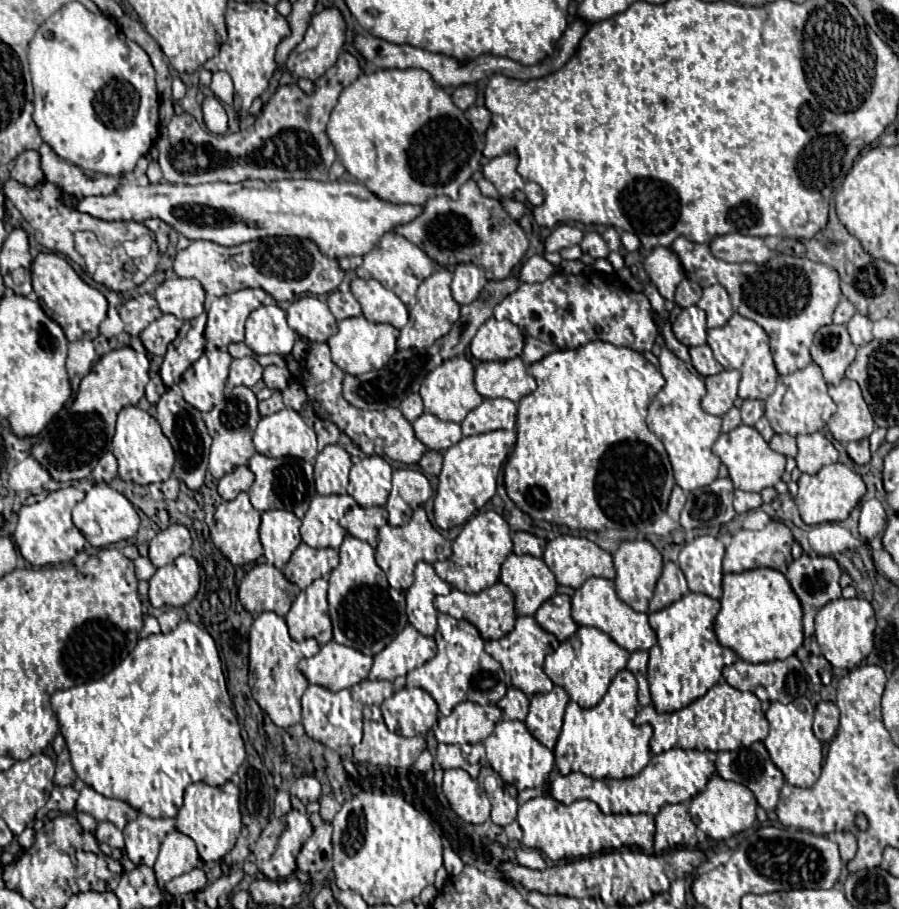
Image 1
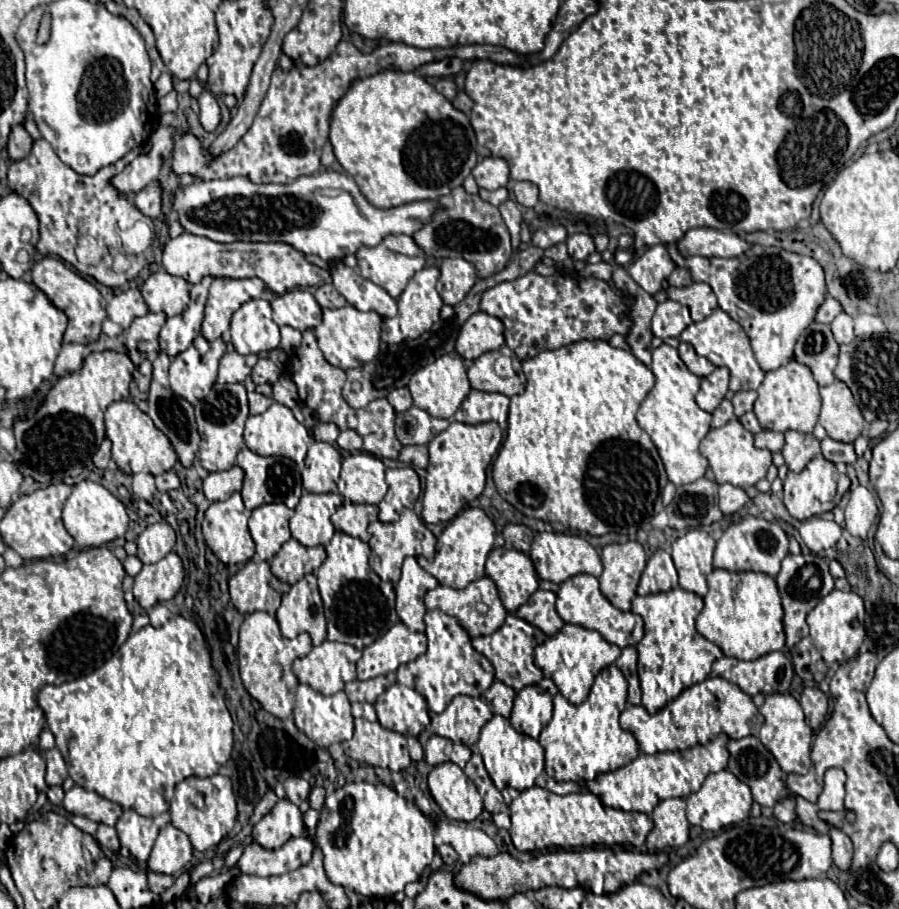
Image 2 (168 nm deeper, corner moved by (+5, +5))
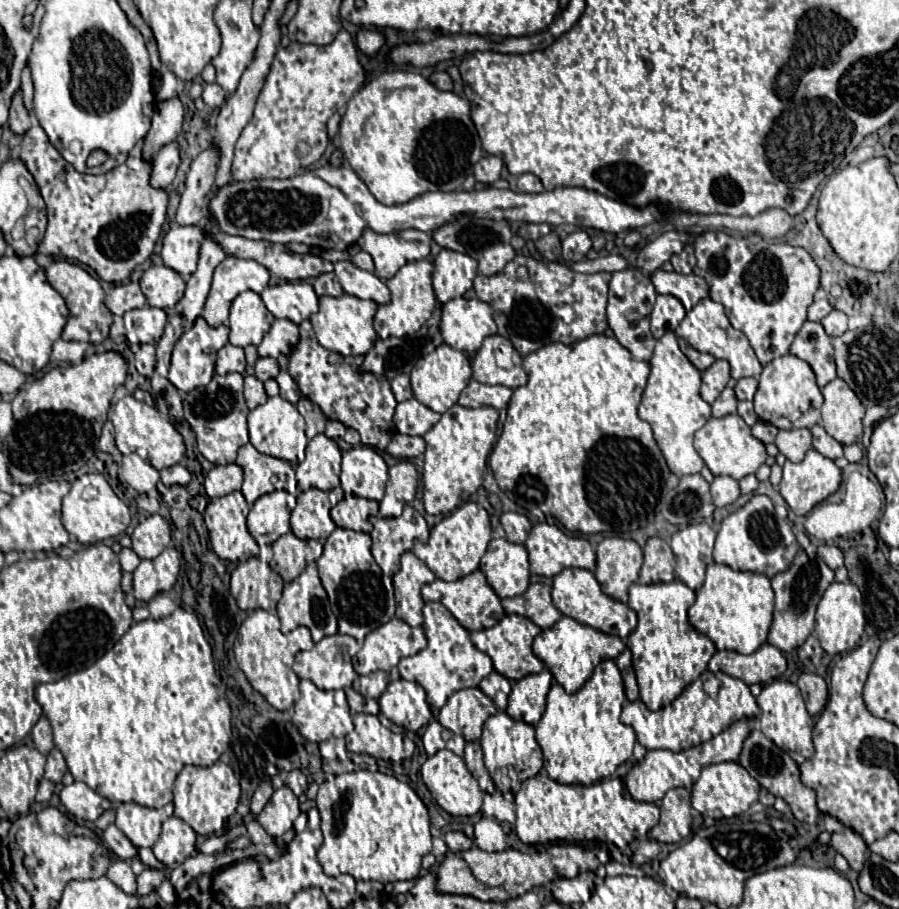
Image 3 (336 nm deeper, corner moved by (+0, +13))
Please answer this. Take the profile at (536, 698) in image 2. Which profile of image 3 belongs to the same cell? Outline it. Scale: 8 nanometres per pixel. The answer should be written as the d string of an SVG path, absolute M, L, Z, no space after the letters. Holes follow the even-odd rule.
M546 668L538 674L524 676L522 680L514 682L512 692L508 696L506 714L512 716L514 720L522 720L536 726L544 714L546 694L550 686L552 686L552 674Z

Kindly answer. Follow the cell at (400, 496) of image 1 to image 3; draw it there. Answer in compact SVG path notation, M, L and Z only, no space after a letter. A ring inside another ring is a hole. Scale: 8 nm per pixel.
M398 460L390 470L385 494L379 502L379 515L384 518L398 517L406 504L416 497L418 472L408 460Z

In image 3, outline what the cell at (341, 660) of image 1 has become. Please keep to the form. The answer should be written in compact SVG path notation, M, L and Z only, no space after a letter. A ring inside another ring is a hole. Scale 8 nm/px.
M334 634L322 638L318 644L314 644L312 650L308 652L298 652L296 662L292 664L292 670L296 672L298 678L306 678L314 682L320 690L340 690L352 686L352 682L358 678L358 674L352 668L352 656L360 650L358 642L352 636L344 634Z

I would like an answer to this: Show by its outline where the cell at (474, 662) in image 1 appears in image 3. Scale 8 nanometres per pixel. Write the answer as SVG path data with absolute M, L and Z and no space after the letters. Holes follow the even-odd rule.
M428 602L424 606L424 634L428 638L428 646L420 650L418 654L400 660L398 672L404 680L418 682L428 696L428 704L432 708L442 708L452 696L452 692L458 692L460 688L472 688L478 686L482 678L486 678L494 668L488 654L480 652L472 642L466 628L458 624L458 620L440 604L440 602Z

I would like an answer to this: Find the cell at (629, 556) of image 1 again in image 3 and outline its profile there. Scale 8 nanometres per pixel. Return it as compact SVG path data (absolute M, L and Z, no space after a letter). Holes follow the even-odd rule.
M618 536L604 538L596 548L594 576L604 594L614 600L626 602L630 584L638 582L642 566L642 548L634 540Z

